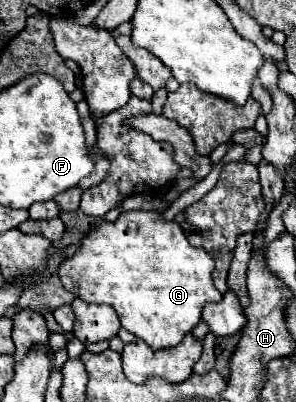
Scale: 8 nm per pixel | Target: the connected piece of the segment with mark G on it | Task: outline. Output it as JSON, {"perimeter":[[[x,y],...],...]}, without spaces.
{"perimeter":[[[128,211],[114,223],[100,223],[76,251],[74,257],[60,265],[62,285],[86,303],[106,303],[116,309],[122,327],[144,339],[154,351],[178,345],[200,321],[206,303],[218,303],[222,293],[212,283],[214,257],[204,247],[192,247],[174,221],[164,221],[158,211]]]}

